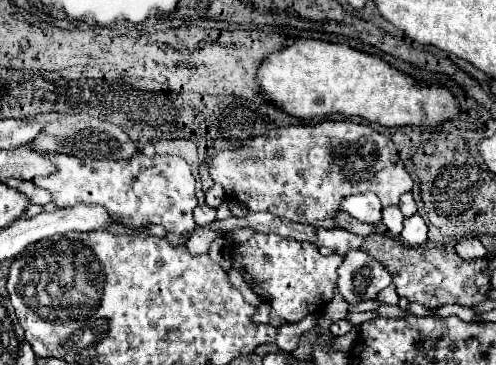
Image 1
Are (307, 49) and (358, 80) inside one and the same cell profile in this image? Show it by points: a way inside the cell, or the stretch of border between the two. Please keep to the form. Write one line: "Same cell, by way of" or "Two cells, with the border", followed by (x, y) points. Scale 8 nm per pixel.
Same cell, by way of (334, 68)

